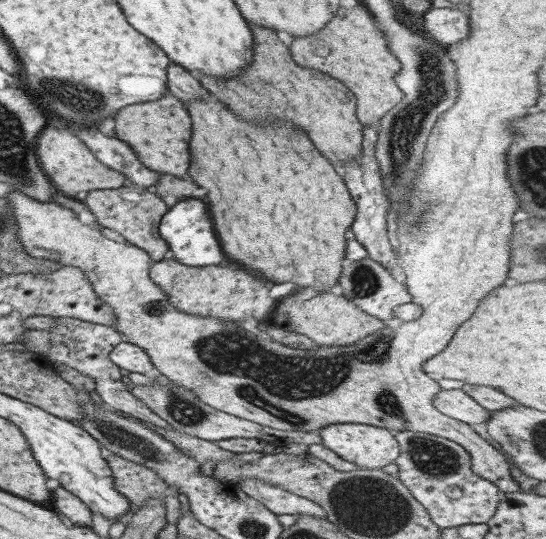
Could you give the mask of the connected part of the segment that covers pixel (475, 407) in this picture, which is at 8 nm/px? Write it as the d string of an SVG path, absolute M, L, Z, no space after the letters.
M441 389L432 403L439 412L468 425L486 423L490 417L490 411L483 408L463 389Z

